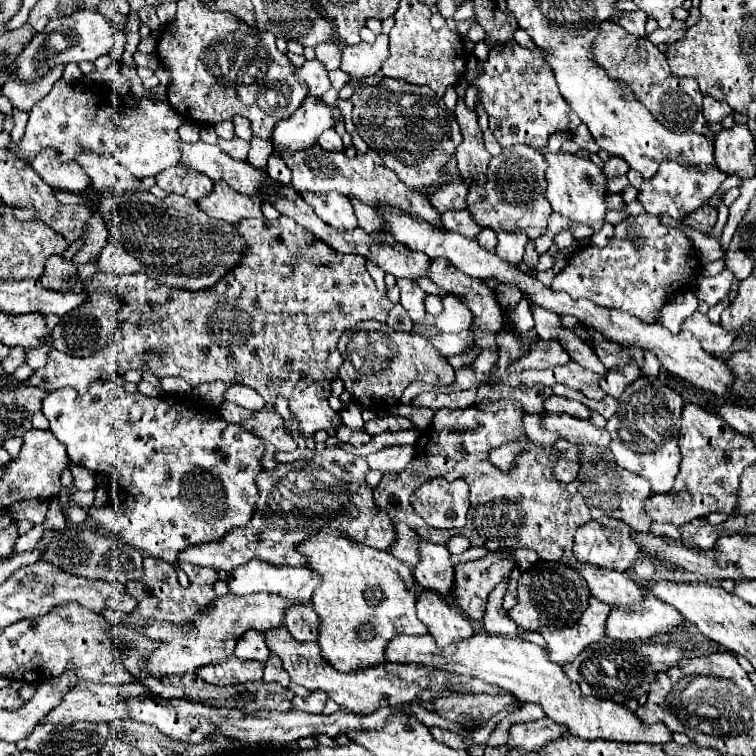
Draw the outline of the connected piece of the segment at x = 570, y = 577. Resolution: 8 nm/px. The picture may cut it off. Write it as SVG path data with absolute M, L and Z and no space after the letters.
M540 560L530 570L522 572L518 580L518 604L508 612L508 616L524 630L538 630L544 624L568 628L570 624L578 622L588 606L588 598L590 590L586 586L586 580L576 570L570 570L560 562Z

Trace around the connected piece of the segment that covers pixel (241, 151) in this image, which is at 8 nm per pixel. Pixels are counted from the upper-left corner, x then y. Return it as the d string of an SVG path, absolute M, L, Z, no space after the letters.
M220 140L220 146L230 154L230 156L234 156L234 158L246 158L246 152L248 152L248 142L244 142L244 140L232 140L232 142L228 142L228 140Z

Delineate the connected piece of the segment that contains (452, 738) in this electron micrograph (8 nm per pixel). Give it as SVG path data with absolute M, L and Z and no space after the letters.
M434 728L432 730L432 734L440 740L440 742L444 742L444 744L448 744L448 746L456 746L456 748L466 748L466 742L464 742L464 738L462 736L458 736L458 734L452 734L452 732L442 732L440 728Z

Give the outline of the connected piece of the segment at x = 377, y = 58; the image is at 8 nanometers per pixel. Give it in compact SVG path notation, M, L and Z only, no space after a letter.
M378 34L370 46L344 46L340 68L352 78L366 78L376 74L388 56L388 34Z

